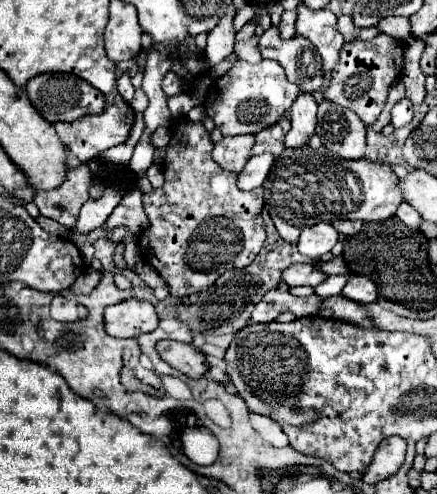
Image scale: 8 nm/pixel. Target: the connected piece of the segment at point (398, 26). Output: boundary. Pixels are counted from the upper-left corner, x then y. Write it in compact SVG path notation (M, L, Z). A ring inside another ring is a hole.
M388 16L386 20L380 20L378 30L388 34L388 36L400 38L400 40L406 40L412 34L410 32L410 20L402 18L402 16Z

